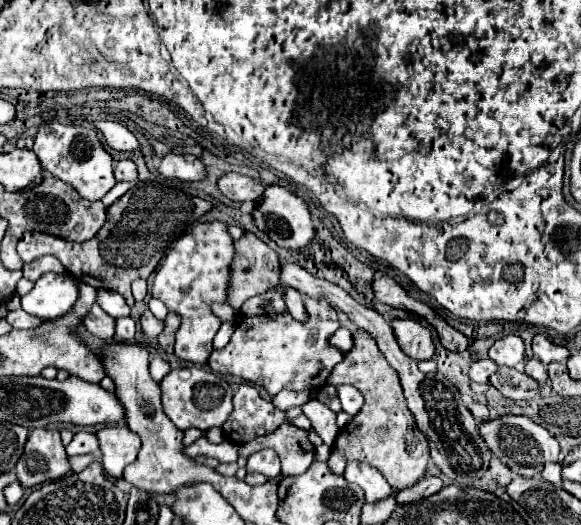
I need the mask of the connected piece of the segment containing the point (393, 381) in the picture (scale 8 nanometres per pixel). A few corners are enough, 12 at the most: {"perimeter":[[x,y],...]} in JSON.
{"perimeter":[[376,340],[352,350],[328,384],[350,384],[364,406],[338,432],[328,468],[372,464],[400,492],[424,478],[428,442],[398,372]]}

